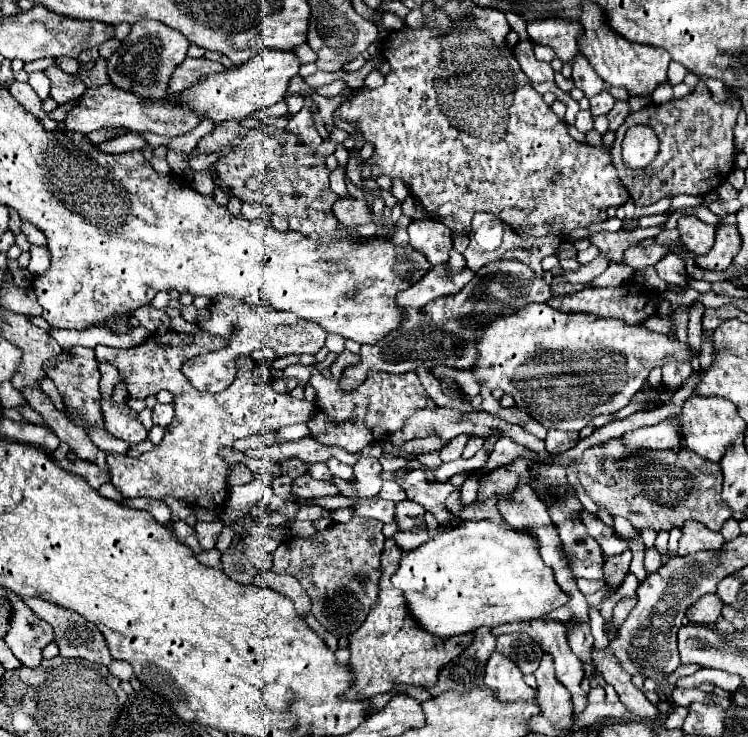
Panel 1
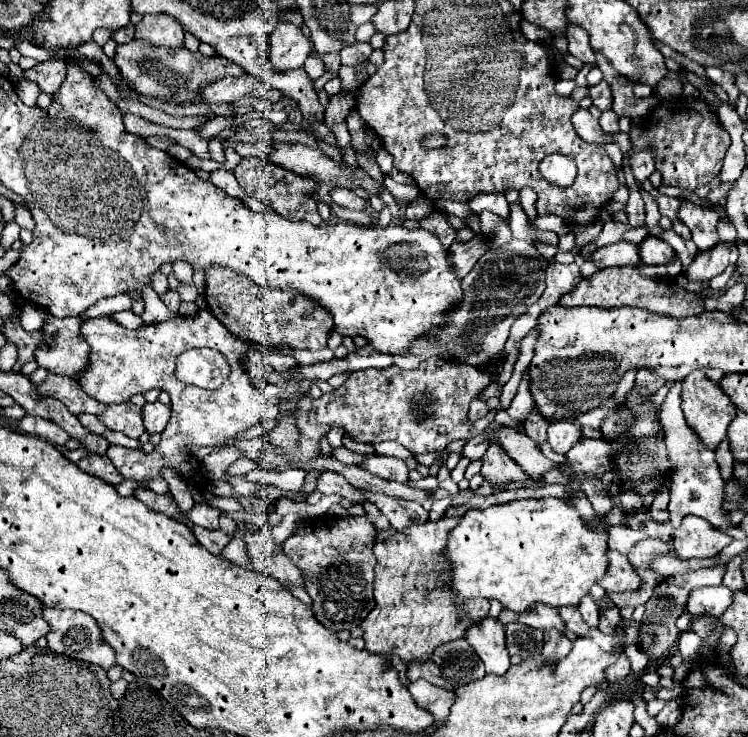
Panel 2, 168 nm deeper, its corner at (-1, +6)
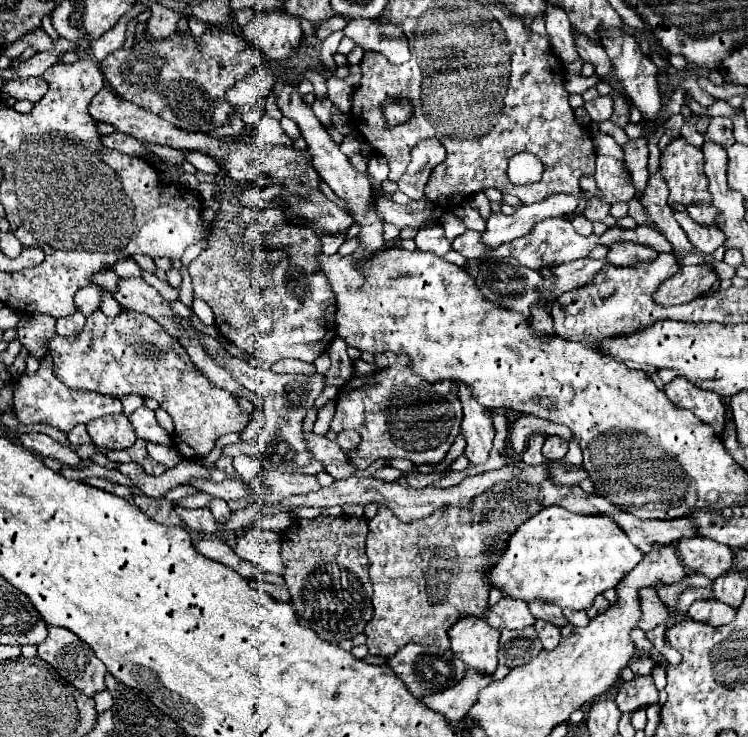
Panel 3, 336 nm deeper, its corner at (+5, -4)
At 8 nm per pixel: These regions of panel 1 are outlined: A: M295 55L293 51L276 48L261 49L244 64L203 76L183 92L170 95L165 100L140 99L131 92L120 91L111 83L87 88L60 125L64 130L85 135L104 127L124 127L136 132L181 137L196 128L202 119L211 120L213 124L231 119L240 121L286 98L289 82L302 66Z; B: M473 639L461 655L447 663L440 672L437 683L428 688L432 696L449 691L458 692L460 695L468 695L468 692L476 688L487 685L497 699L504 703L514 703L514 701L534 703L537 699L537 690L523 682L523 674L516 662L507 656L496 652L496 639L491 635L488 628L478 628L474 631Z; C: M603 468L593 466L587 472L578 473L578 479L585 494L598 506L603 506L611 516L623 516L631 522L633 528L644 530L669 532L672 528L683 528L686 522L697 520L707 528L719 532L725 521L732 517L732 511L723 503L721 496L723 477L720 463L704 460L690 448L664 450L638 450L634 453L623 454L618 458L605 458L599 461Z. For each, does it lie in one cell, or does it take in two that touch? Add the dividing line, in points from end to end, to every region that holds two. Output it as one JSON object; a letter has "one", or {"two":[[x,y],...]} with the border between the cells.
{"A":{"two":[[164,101],[172,106],[186,106],[201,119]]},"B":{"two":[[495,651],[487,658],[483,678],[484,684]]},"C":"one"}

